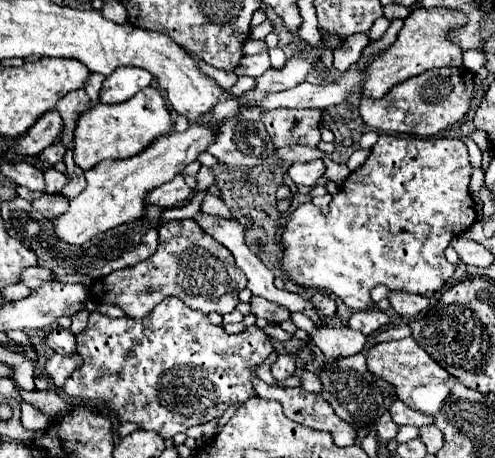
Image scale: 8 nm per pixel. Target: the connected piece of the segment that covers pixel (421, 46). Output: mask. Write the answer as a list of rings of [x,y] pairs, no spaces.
[[[414,8],[408,18],[404,18],[404,28],[400,30],[396,42],[384,50],[380,56],[376,56],[368,64],[368,76],[364,82],[362,94],[370,98],[382,98],[392,86],[418,76],[430,68],[442,68],[442,66],[462,66],[462,50],[456,46],[456,42],[450,38],[450,32],[460,30],[460,26],[466,22],[466,14],[458,10],[448,8]]]

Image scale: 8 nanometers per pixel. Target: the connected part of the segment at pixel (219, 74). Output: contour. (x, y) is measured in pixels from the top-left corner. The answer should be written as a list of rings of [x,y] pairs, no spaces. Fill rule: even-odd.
[[[198,60],[198,66],[200,66],[200,70],[204,70],[204,74],[208,74],[210,78],[214,78],[214,80],[216,80],[216,84],[218,84],[220,88],[230,88],[230,86],[236,82],[236,74],[234,74],[234,72],[216,70],[216,68],[208,66],[208,64],[206,64],[206,62],[202,62],[202,60]]]

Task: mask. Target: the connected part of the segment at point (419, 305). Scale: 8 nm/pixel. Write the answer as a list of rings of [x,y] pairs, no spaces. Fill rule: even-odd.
[[[390,292],[388,296],[390,306],[408,318],[416,318],[422,310],[428,308],[430,300],[426,296],[418,296],[418,294],[408,294],[408,292]]]

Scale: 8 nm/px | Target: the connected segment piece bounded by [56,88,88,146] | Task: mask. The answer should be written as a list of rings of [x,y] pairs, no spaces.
[[[84,88],[80,90],[72,90],[68,92],[56,106],[56,110],[60,112],[62,120],[64,120],[64,132],[62,132],[62,144],[68,146],[72,140],[72,132],[76,126],[76,116],[88,108],[88,96],[84,92]]]

